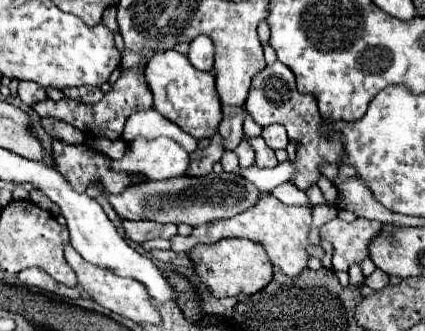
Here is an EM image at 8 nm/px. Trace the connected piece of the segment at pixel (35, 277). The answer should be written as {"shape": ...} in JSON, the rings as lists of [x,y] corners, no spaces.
{"shape":[[[26,269],[18,275],[18,279],[28,285],[28,287],[38,287],[38,289],[44,289],[48,293],[56,293],[60,297],[66,297],[66,299],[80,299],[82,295],[78,293],[76,287],[64,287],[60,283],[56,283],[48,273],[44,273],[42,269]]]}

